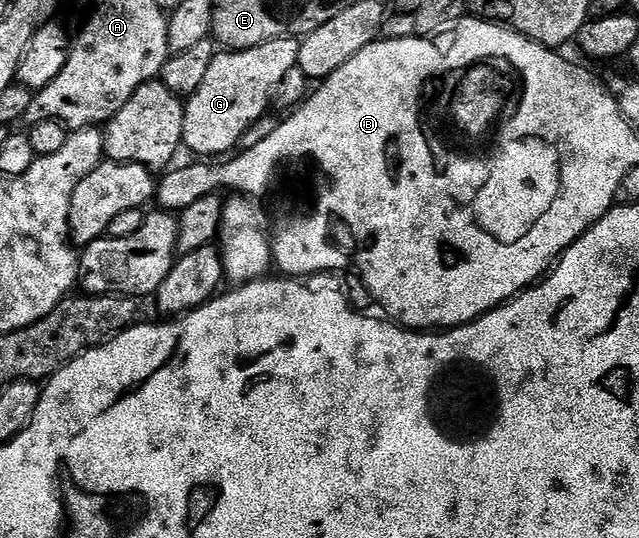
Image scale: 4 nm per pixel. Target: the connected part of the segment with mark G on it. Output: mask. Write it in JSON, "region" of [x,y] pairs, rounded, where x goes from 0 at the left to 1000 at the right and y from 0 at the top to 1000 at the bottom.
{"region":[[[433,71],[387,93],[336,99],[313,164],[288,190],[285,262],[290,277],[297,277],[304,290],[358,288],[382,245],[388,245],[401,223],[415,219],[424,203],[423,188],[427,182],[430,188],[444,141],[466,119],[466,80],[466,71]]]}

